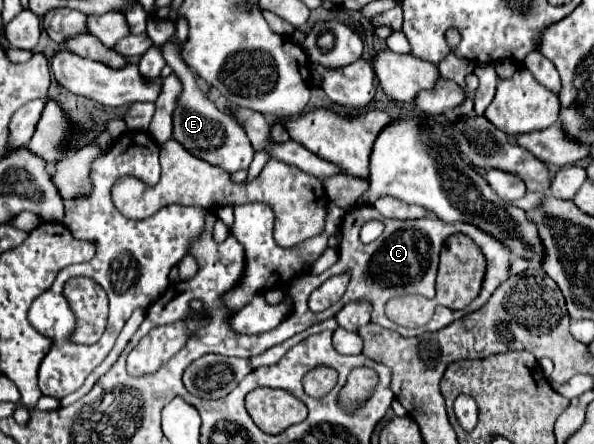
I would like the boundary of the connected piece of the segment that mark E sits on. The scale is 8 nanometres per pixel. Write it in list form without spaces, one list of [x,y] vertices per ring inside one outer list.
[[[171,35],[161,49],[163,49],[163,57],[165,57],[167,65],[183,81],[183,93],[179,95],[179,105],[173,113],[173,139],[177,139],[195,157],[199,157],[211,165],[217,165],[229,173],[235,173],[239,169],[249,169],[255,151],[253,151],[243,127],[239,127],[231,115],[219,111],[207,99],[207,95],[201,91],[201,87],[195,81],[195,73],[189,71],[189,67],[181,59],[179,39],[175,35]]]

